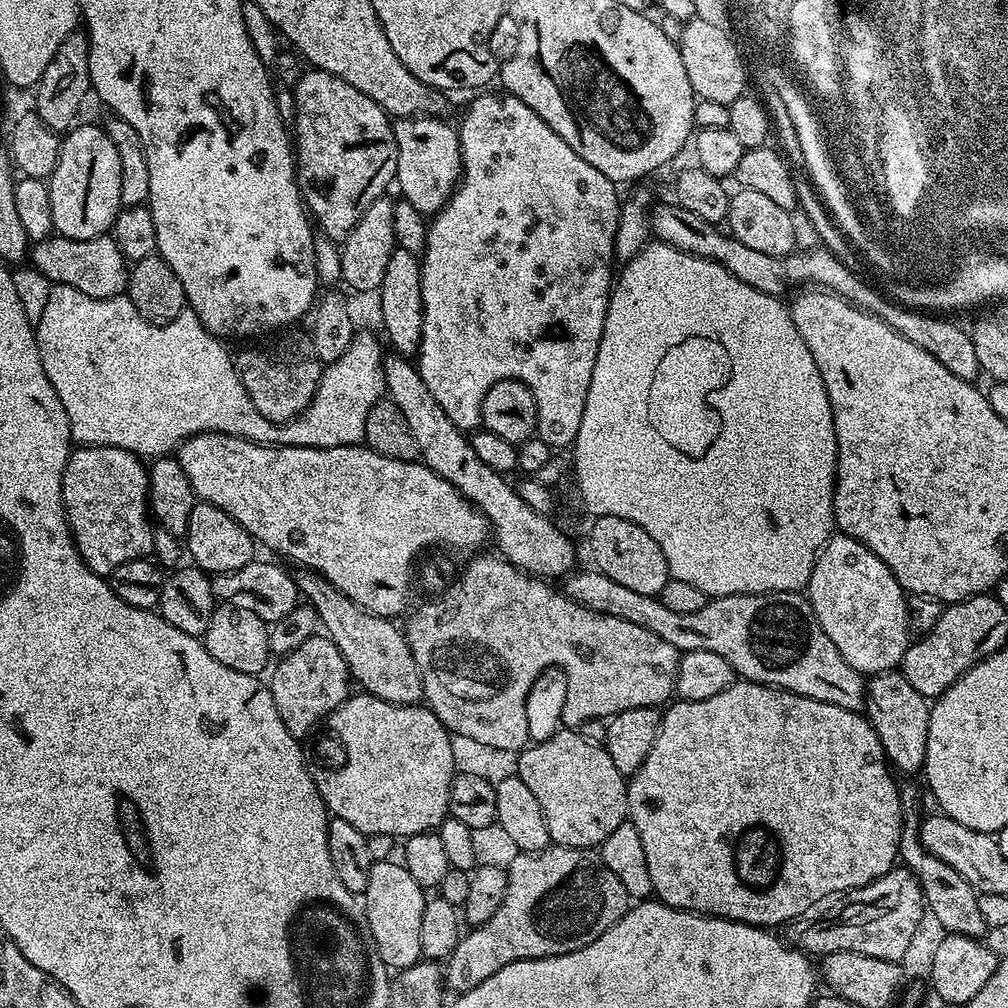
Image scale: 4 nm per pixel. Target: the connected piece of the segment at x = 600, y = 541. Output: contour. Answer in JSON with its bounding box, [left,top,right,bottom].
[588,516,669,597]

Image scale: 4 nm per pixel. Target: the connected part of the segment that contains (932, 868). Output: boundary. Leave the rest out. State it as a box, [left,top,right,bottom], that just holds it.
[898,778,990,937]

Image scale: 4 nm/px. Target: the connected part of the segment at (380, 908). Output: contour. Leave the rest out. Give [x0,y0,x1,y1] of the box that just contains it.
[362,859,426,970]

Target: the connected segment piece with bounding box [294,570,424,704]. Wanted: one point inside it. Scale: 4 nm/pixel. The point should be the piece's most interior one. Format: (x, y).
(377, 655)

